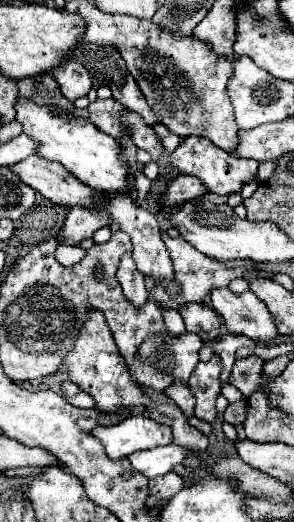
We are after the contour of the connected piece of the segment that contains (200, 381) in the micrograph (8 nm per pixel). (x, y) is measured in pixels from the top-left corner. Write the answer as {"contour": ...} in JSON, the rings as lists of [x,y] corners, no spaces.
{"contour":[[[215,354],[209,362],[199,362],[189,378],[189,388],[197,398],[195,416],[205,422],[213,422],[217,416],[215,398],[221,394],[221,382],[219,382],[221,368],[223,368],[221,358]]]}

